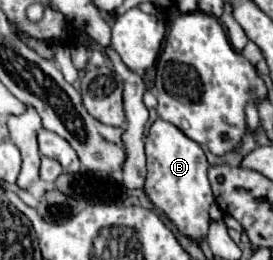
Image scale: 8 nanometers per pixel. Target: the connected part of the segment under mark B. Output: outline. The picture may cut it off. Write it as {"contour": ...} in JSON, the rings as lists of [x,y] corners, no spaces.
{"contour":[[[156,120],[146,136],[146,160],[148,160],[148,178],[144,192],[152,200],[152,204],[164,212],[164,216],[178,228],[178,232],[190,238],[194,244],[198,240],[206,240],[210,216],[208,210],[214,204],[214,196],[208,182],[208,160],[204,156],[202,146],[192,138],[186,138],[176,126],[170,122]]]}

